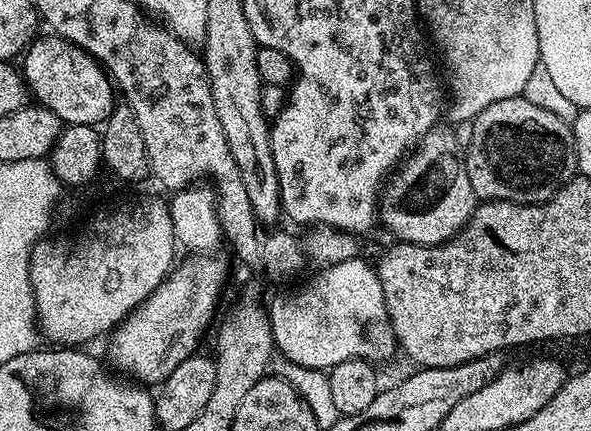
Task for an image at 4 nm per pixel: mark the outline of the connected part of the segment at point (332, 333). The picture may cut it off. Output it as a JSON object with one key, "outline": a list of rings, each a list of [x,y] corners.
{"outline":[[[356,257],[319,270],[305,285],[270,303],[269,322],[276,350],[299,367],[326,371],[353,358],[380,363],[396,354],[394,331],[376,268],[363,257]]]}

